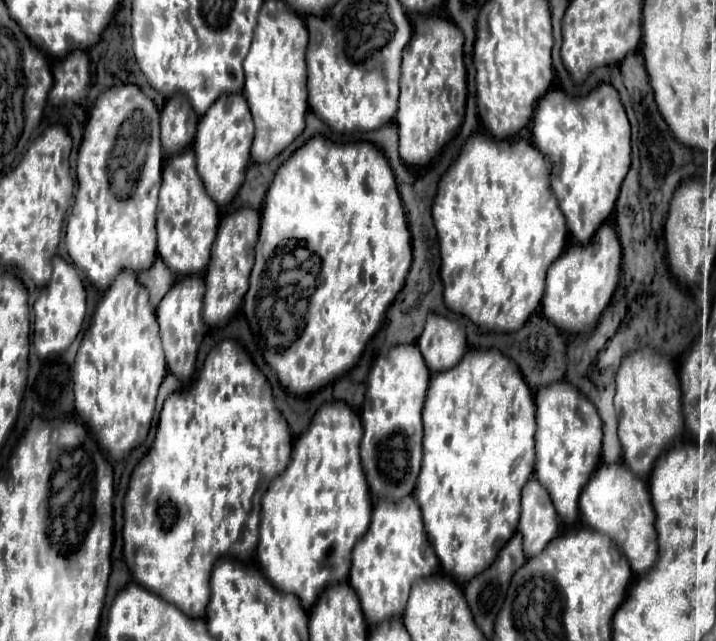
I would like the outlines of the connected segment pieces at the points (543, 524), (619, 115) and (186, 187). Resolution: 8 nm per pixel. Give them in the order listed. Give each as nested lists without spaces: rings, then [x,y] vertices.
[[[531,477],[523,489],[519,519],[525,557],[537,557],[543,549],[547,549],[551,537],[559,535],[559,527],[561,525],[547,491],[535,477]]]
[[[607,83],[599,85],[597,91],[589,93],[583,99],[573,99],[567,93],[563,93],[561,89],[549,91],[537,103],[535,117],[533,117],[533,129],[531,129],[531,141],[549,161],[551,191],[557,197],[559,207],[565,215],[571,241],[577,245],[585,245],[595,235],[595,231],[605,221],[611,219],[621,183],[629,171],[631,127],[629,127],[629,121],[627,121],[627,115],[623,111],[617,91]]]
[[[189,147],[179,157],[169,159],[163,169],[163,183],[157,207],[159,257],[177,277],[203,273],[203,269],[207,269],[207,261],[211,259],[211,245],[215,241],[217,225],[219,225],[219,207],[215,205],[215,201],[211,201],[211,197],[207,197],[203,181],[199,181],[195,169],[193,149]]]

